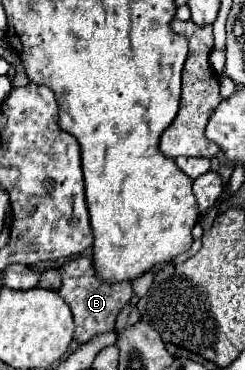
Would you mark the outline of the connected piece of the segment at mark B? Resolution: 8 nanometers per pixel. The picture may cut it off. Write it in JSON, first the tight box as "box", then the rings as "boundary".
{"box":[58,257,132,345],"boundary":[[[76,257],[64,263],[60,269],[62,287],[58,289],[58,295],[70,305],[70,311],[74,315],[74,341],[78,345],[88,343],[90,339],[114,331],[114,323],[118,313],[130,303],[132,299],[132,287],[130,283],[104,283],[94,275],[92,259],[90,257]]]}

